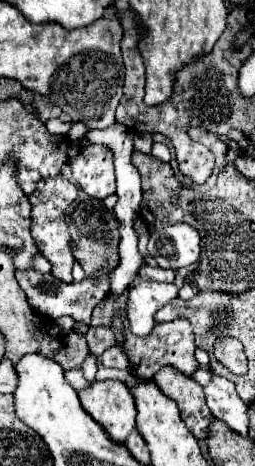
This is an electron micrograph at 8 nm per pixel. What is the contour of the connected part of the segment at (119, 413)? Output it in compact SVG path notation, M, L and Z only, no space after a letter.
M108 380L108 382L94 382L88 390L80 392L80 402L82 408L108 432L112 442L124 444L130 432L134 430L134 420L136 420L136 408L134 408L134 396L126 388L124 382Z

